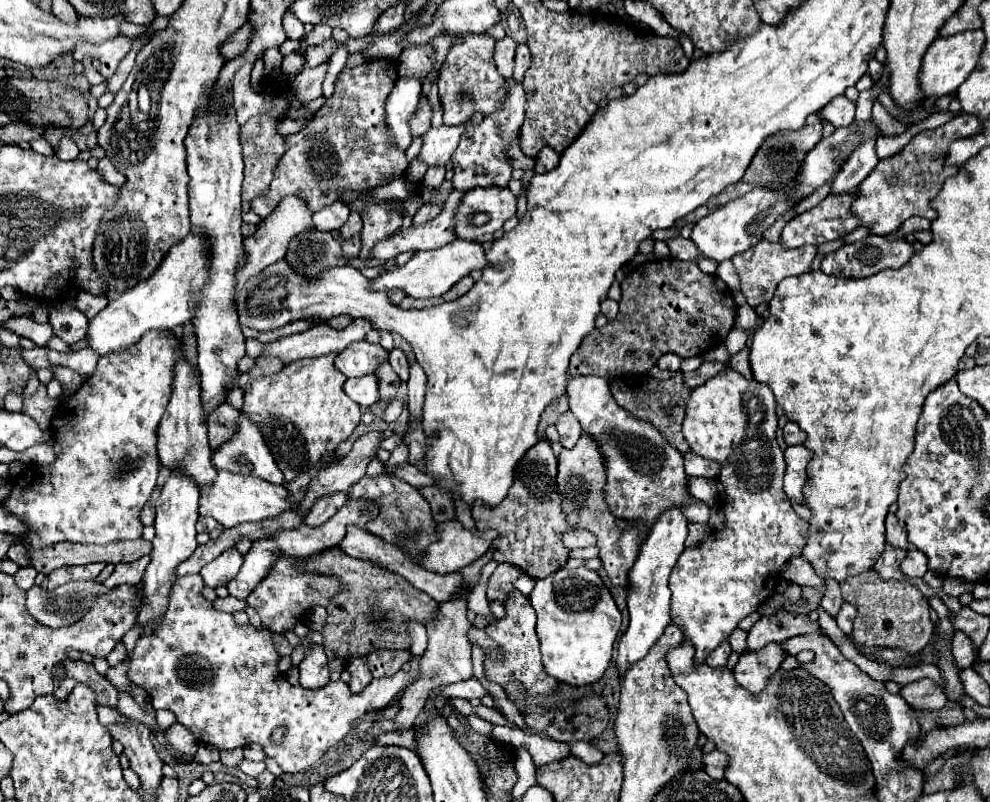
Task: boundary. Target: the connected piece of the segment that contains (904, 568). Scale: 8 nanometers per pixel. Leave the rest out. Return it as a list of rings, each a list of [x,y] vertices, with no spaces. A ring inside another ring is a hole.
[[[909,550],[901,560],[901,572],[907,576],[923,576],[927,572],[927,556],[919,550]]]

